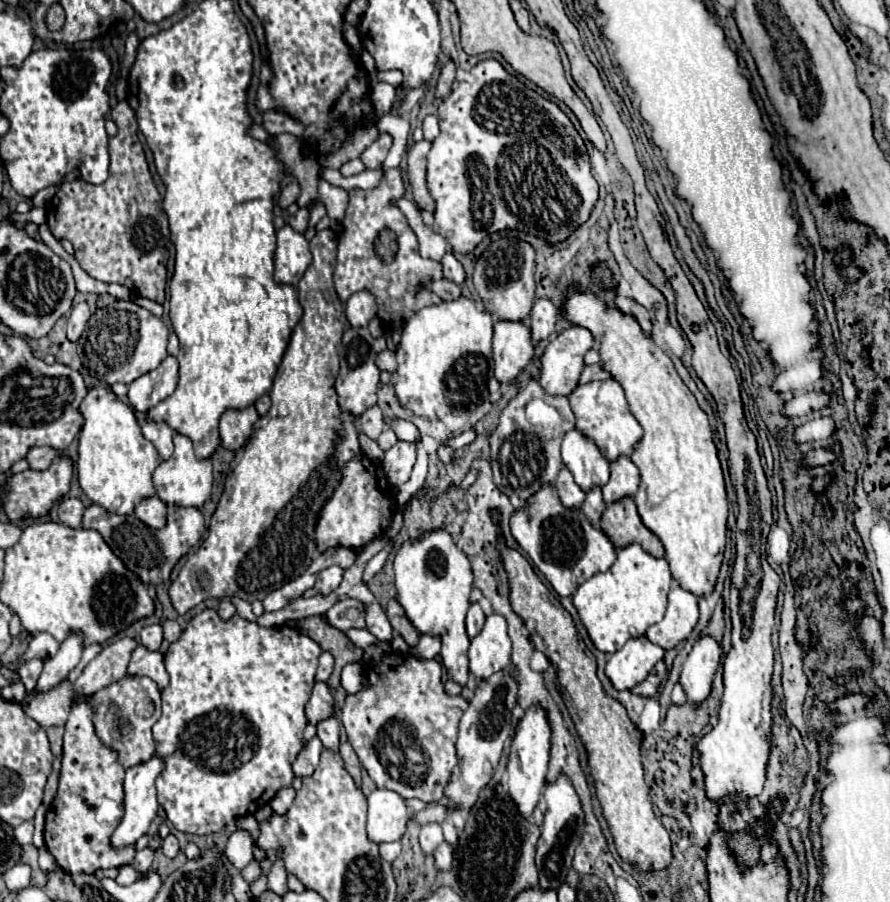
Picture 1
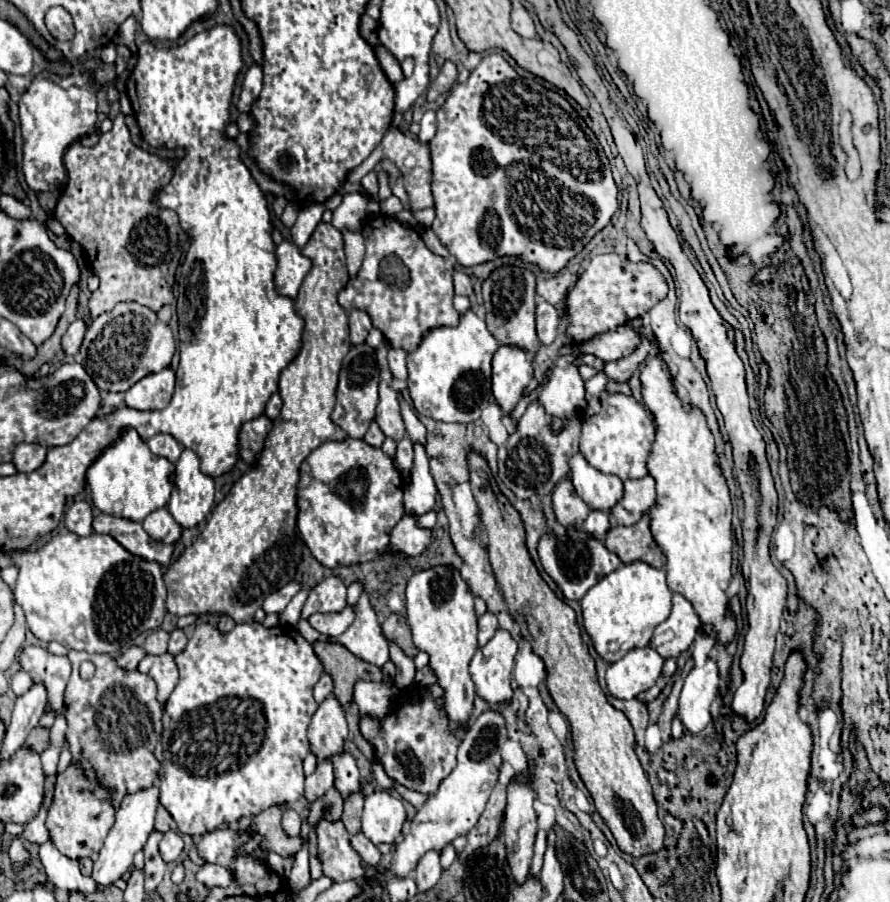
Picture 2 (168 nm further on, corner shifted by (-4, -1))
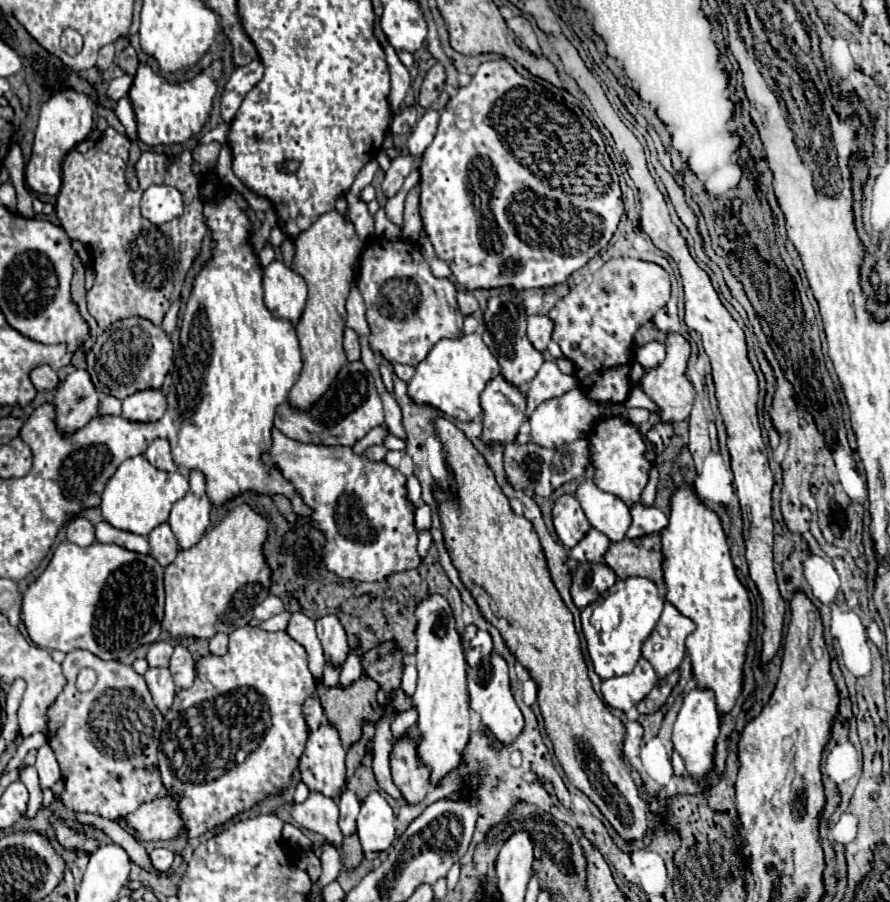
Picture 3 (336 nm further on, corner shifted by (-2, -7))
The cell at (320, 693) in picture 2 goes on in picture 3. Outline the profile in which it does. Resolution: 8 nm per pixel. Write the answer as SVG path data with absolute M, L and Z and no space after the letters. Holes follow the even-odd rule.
M309 697L305 703L303 703L303 717L305 717L305 723L309 727L309 731L315 731L325 719L323 719L323 707L319 703L319 699L313 699Z

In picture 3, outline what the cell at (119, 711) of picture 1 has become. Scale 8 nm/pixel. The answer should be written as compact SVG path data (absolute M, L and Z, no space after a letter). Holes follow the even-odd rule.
M83 649L67 653L63 675L67 677L67 685L47 709L47 743L55 751L65 783L61 803L73 811L115 819L159 797L163 783L157 767L157 749L163 715L155 707L143 675L135 673L131 665L103 661ZM83 667L99 673L89 693L75 689L77 673ZM93 705L97 707L97 733L89 725Z

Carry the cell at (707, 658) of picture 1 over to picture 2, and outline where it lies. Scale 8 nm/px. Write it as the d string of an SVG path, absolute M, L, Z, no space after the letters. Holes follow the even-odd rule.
M707 659L705 665L693 667L683 683L679 697L679 717L687 731L701 733L711 721L709 707L717 697L719 669L713 659Z

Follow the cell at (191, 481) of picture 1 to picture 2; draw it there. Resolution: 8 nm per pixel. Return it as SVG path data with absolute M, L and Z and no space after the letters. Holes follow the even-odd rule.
M183 449L175 463L171 483L173 491L167 503L169 513L181 527L199 525L215 505L215 483L213 477L199 469L199 457L195 451Z

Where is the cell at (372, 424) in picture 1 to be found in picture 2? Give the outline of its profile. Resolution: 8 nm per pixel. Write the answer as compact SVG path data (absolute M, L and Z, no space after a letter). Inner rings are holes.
M373 421L373 423L369 425L369 431L367 431L367 435L363 437L363 441L367 441L367 443L369 443L369 445L373 445L373 447L381 447L383 439L385 439L383 431L381 431L381 429L379 429L379 425Z

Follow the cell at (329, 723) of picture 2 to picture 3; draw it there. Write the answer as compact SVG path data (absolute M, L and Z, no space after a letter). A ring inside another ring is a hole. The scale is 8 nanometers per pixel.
M323 723L315 733L309 733L299 769L301 781L309 791L331 799L341 797L345 787L345 749L333 725Z

